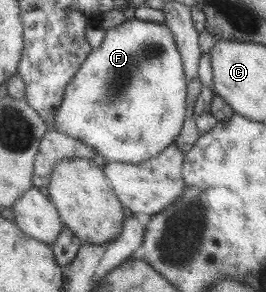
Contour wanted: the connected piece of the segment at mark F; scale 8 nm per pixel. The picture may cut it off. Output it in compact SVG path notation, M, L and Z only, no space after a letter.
M133 17L131 20L126 20L124 23L117 25L115 28L106 30L101 45L91 49L75 71L75 75L71 77L71 81L65 85L63 100L58 111L53 115L53 130L69 134L75 138L79 138L83 144L87 144L95 149L95 155L104 157L107 162L125 162L139 163L143 160L155 157L159 152L163 151L169 144L174 143L174 139L181 131L183 119L185 115L185 84L188 81L183 74L183 66L181 66L181 56L175 46L173 35L165 25L159 23L151 23L151 21L139 21Z

